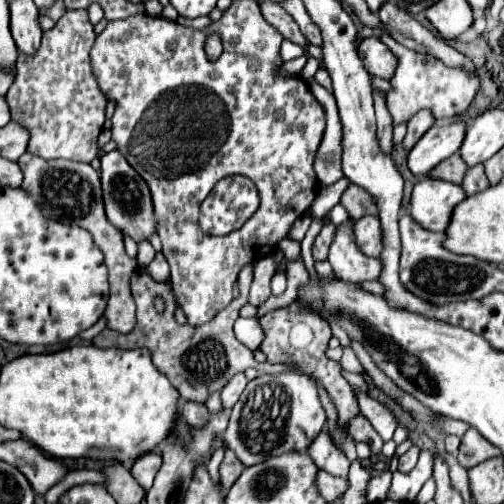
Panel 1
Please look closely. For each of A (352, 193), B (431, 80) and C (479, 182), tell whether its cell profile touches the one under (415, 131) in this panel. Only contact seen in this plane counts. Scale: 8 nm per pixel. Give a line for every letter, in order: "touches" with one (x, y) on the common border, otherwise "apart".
A: apart
B: touches (419, 111)
C: apart

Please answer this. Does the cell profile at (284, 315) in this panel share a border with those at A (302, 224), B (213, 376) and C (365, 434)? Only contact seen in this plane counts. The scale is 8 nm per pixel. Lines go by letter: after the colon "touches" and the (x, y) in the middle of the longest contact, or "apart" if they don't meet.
A: apart
B: touches (281, 363)
C: touches (349, 425)

